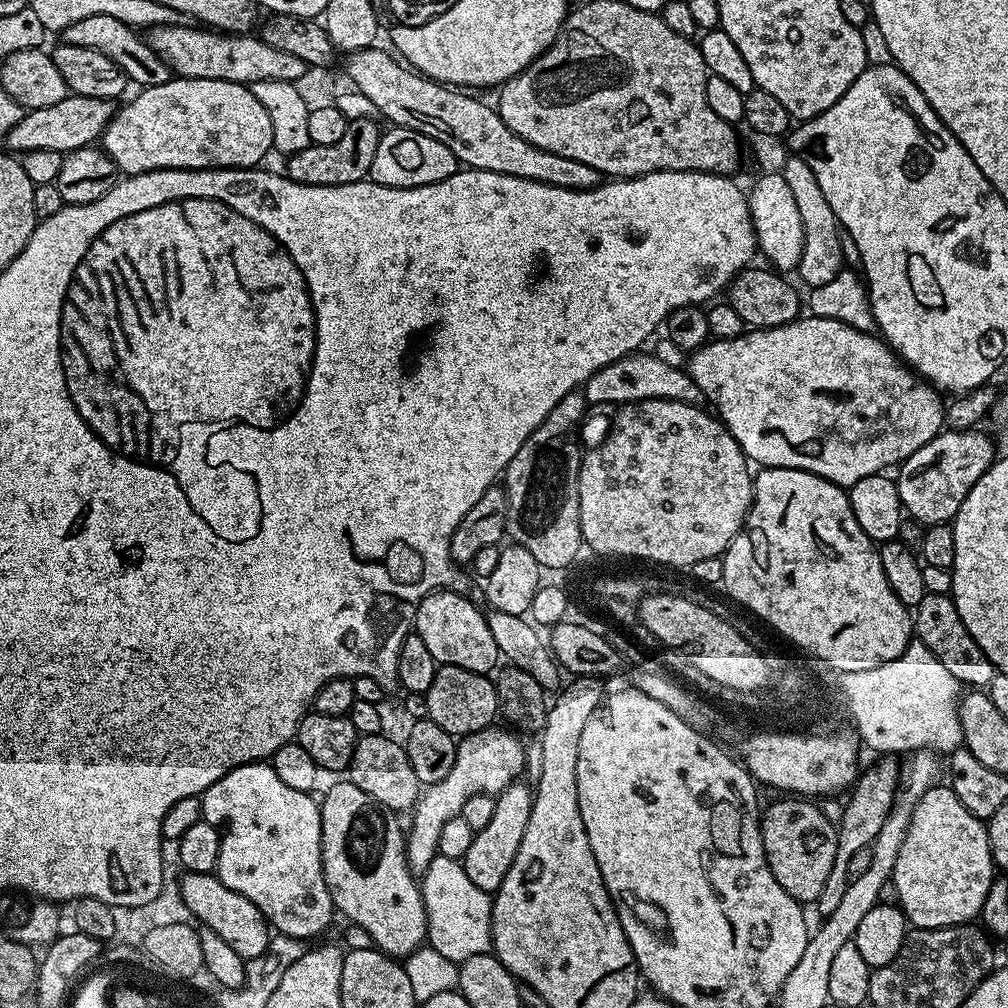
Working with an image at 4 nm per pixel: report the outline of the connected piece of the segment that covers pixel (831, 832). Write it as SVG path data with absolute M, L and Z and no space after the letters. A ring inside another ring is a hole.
M780 798L769 808L763 809L760 817L760 833L764 843L764 857L768 860L770 870L786 890L796 900L815 902L830 878L830 870L836 861L837 829L824 817L819 803L808 798Z

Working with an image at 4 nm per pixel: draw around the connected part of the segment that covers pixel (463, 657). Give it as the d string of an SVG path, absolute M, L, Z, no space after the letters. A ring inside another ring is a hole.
M437 590L428 593L416 608L415 635L426 642L437 665L461 666L472 673L489 675L500 662L501 654L489 628L487 615L460 592Z

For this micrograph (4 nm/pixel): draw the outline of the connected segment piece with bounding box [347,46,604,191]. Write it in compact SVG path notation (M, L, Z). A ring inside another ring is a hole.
M378 46L364 48L349 55L348 76L353 89L369 98L377 113L395 127L416 129L448 146L457 161L465 167L510 174L559 188L596 188L603 175L574 159L550 154L519 138L502 121L499 111L472 97L471 93L440 84L394 60Z

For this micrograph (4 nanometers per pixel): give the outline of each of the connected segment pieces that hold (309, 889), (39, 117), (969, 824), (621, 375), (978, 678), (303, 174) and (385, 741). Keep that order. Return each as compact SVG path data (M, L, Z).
M257 762L255 764L243 764L237 768L231 768L225 776L218 778L218 782L214 782L205 790L200 800L203 812L202 820L209 823L210 826L216 827L220 832L221 848L214 871L215 875L219 876L220 881L226 886L230 886L230 890L234 890L238 894L250 898L250 902L254 902L254 906L258 906L258 910L263 914L264 919L281 936L293 936L294 938L308 942L311 941L311 936L316 936L319 932L326 931L328 923L331 922L332 916L334 917L334 909L332 899L330 898L330 890L326 886L322 850L320 849L320 839L322 838L320 806L310 802L308 793L302 790L293 790L291 786L286 786L286 782L282 782L282 778L278 778L278 774L274 774L271 763Z
M69 94L54 106L42 106L25 111L18 126L2 137L2 144L9 153L23 154L30 150L58 150L65 154L95 145L103 137L104 127L115 114L117 105L102 98L86 98Z
M933 786L926 790L926 794L922 794L922 798L914 806L892 871L891 880L896 884L899 907L904 909L905 917L912 928L949 928L955 924L975 921L980 916L982 902L986 902L994 875L985 821L970 814L970 810L966 810L966 806L958 802L951 787L940 787Z
M644 350L618 358L618 362L610 362L610 366L604 366L583 384L582 391L589 405L619 406L637 404L640 400L677 400L699 405L704 400L702 390L692 381L692 377L683 367L668 366L661 359Z
M924 593L924 597L914 605L914 636L919 643L926 645L938 662L942 662L942 666L946 666L946 670L950 670L950 674L954 674L961 685L969 689L987 690L998 674L990 658L986 658L982 646L978 646L970 630L966 630L951 595Z
M375 119L349 120L346 134L331 146L309 144L306 150L287 157L286 175L299 184L310 186L346 186L350 182L365 179L371 173L374 154L378 151L378 142L382 128Z
M387 734L378 736L360 736L356 742L354 758L346 769L347 779L351 780L358 790L366 790L374 802L386 806L397 814L407 813L416 807L422 786L418 782L418 774L414 774L414 766L410 766L410 758L406 758L406 750L399 739L391 740Z

